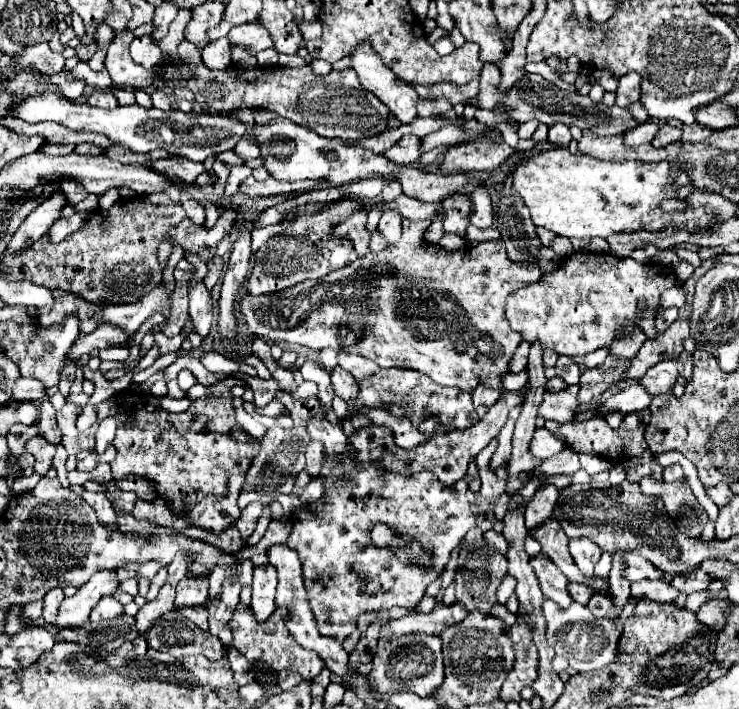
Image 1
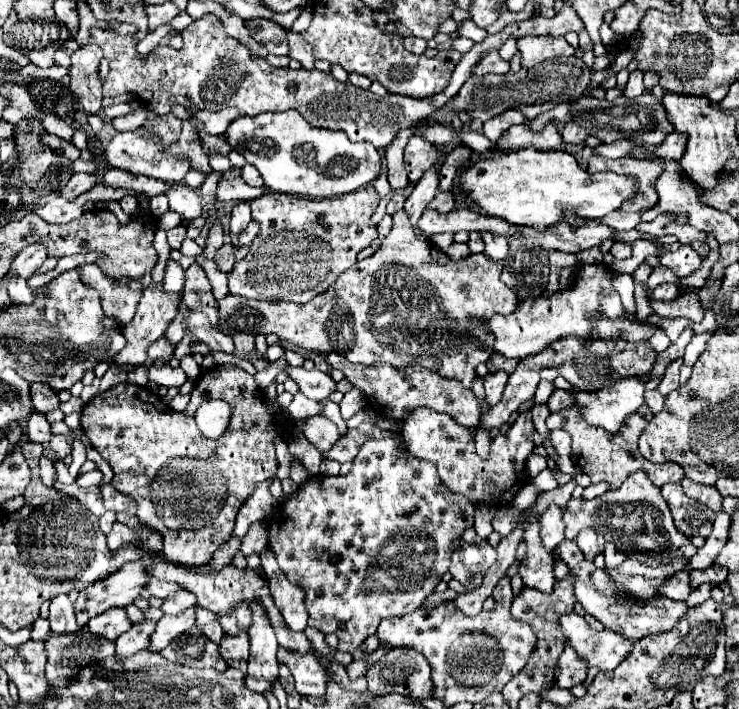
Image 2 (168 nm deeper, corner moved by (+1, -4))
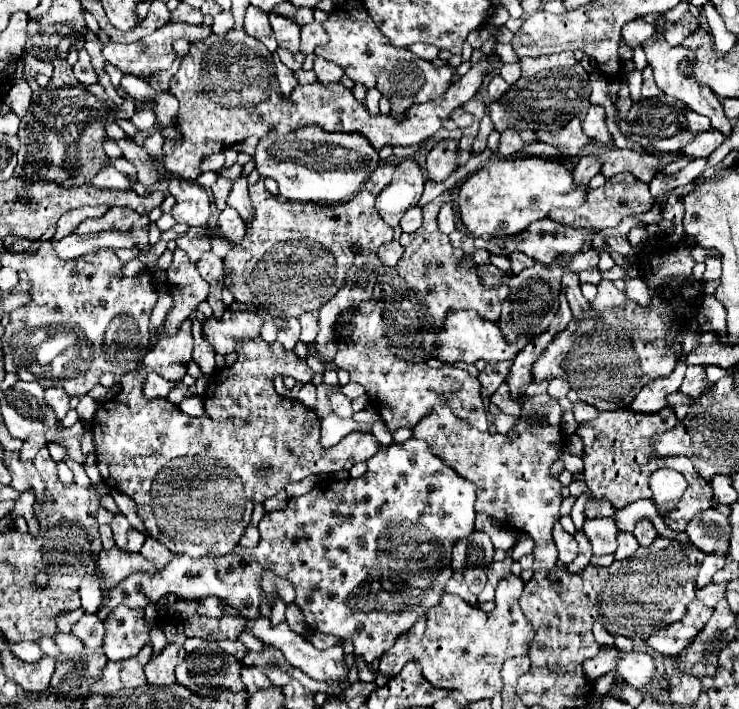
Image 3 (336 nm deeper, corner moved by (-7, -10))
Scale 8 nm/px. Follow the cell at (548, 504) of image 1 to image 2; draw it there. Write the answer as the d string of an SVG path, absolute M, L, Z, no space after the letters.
M552 504L544 514L542 514L542 518L540 518L540 522L542 522L542 540L544 540L544 548L546 550L554 550L554 548L558 548L558 544L562 544L564 540L566 540L566 536L564 536L564 520L562 520L562 510L556 506L556 504Z

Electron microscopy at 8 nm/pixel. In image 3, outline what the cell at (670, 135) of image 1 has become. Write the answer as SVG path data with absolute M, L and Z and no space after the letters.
M708 130L708 132L702 132L698 134L692 142L688 142L678 154L684 156L684 158L708 158L720 144L722 144L722 136L718 136L718 132L714 130Z

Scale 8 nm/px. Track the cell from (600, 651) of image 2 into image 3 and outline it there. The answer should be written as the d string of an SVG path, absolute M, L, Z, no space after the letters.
M618 650L618 660L616 660L620 676L634 688L644 688L656 678L654 670L654 660L646 652L624 652Z

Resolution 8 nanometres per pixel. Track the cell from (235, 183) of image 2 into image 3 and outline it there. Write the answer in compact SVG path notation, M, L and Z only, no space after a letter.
M218 178L216 184L212 186L212 194L214 194L214 202L216 202L218 210L226 208L226 198L230 194L230 188L232 188L232 182L226 178Z

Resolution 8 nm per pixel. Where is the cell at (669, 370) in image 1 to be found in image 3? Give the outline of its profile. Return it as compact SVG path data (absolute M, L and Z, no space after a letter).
M688 366L686 370L686 376L684 376L684 382L680 386L680 392L684 396L690 396L690 398L698 398L702 392L706 392L710 386L708 378L704 376L702 372L702 366Z

